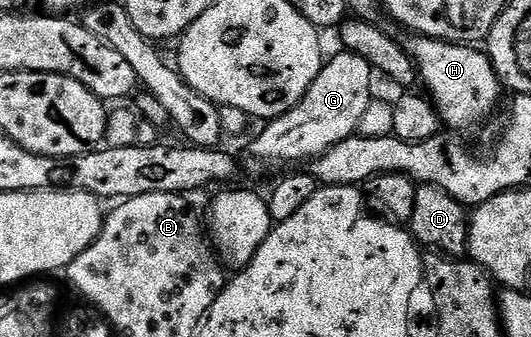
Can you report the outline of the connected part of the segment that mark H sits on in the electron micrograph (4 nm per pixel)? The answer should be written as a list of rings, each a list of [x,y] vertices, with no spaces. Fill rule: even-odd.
[[[407,35],[404,38],[402,47],[415,62],[418,80],[421,85],[423,81],[422,88],[426,96],[431,98],[440,122],[448,130],[475,129],[498,107],[499,96],[505,93],[505,86],[482,48],[418,35]]]

